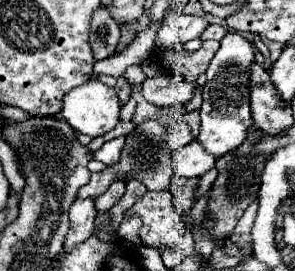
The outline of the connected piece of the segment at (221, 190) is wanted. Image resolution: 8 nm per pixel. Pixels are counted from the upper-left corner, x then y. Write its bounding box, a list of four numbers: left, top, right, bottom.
[207,139,269,239]

